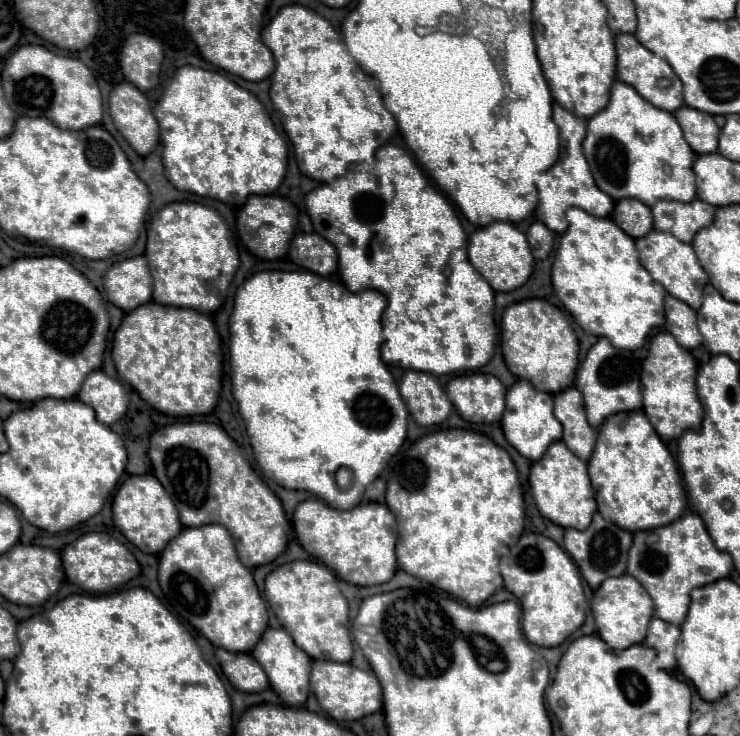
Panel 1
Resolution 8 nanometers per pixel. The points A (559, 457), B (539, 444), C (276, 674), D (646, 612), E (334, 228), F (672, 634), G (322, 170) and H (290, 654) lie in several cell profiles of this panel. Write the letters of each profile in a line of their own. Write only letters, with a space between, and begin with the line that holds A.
A
B
C H
D
E
F
G

